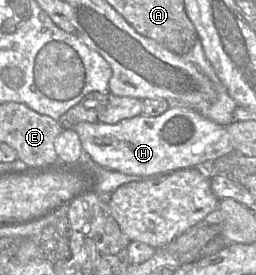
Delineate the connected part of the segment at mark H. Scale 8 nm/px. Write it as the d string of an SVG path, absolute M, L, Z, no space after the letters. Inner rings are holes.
M169 107L157 117L141 114L116 124L80 122L69 130L78 135L84 154L94 164L126 175L152 177L195 168L204 162L214 161L234 152L224 126L188 107Z

